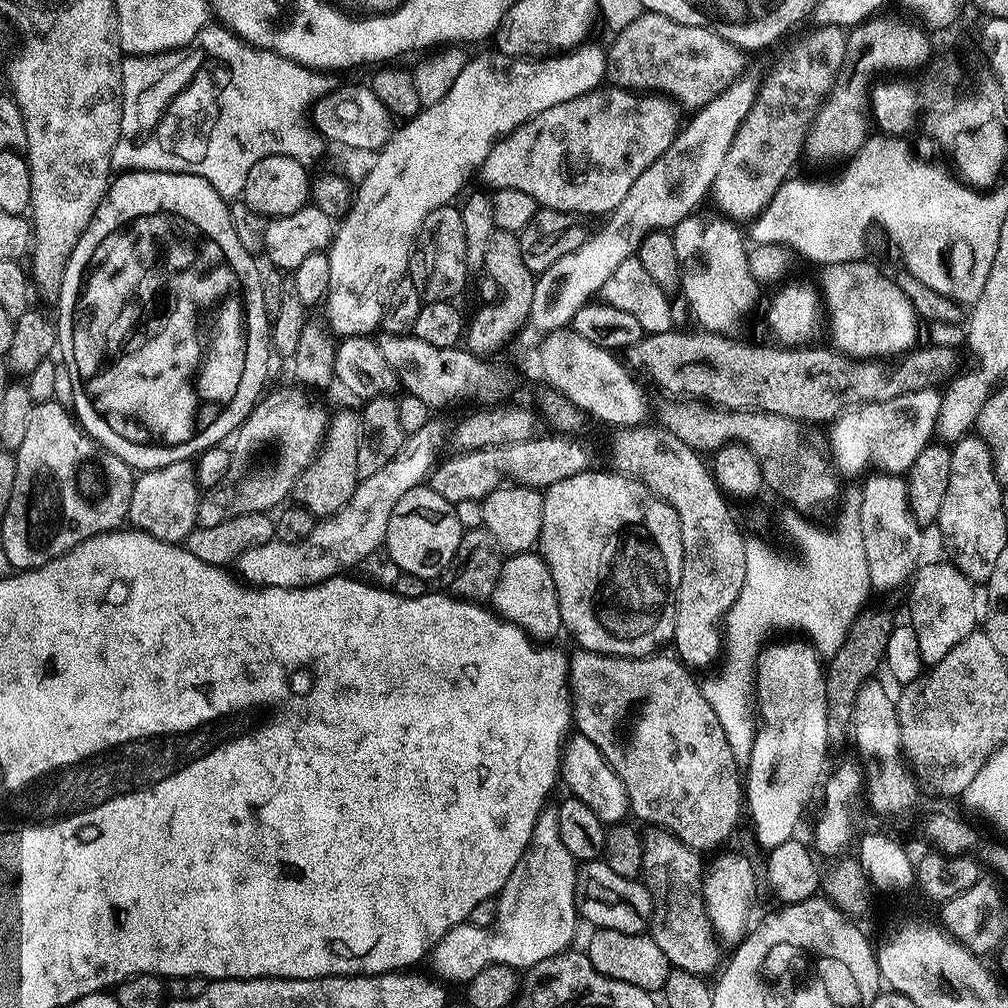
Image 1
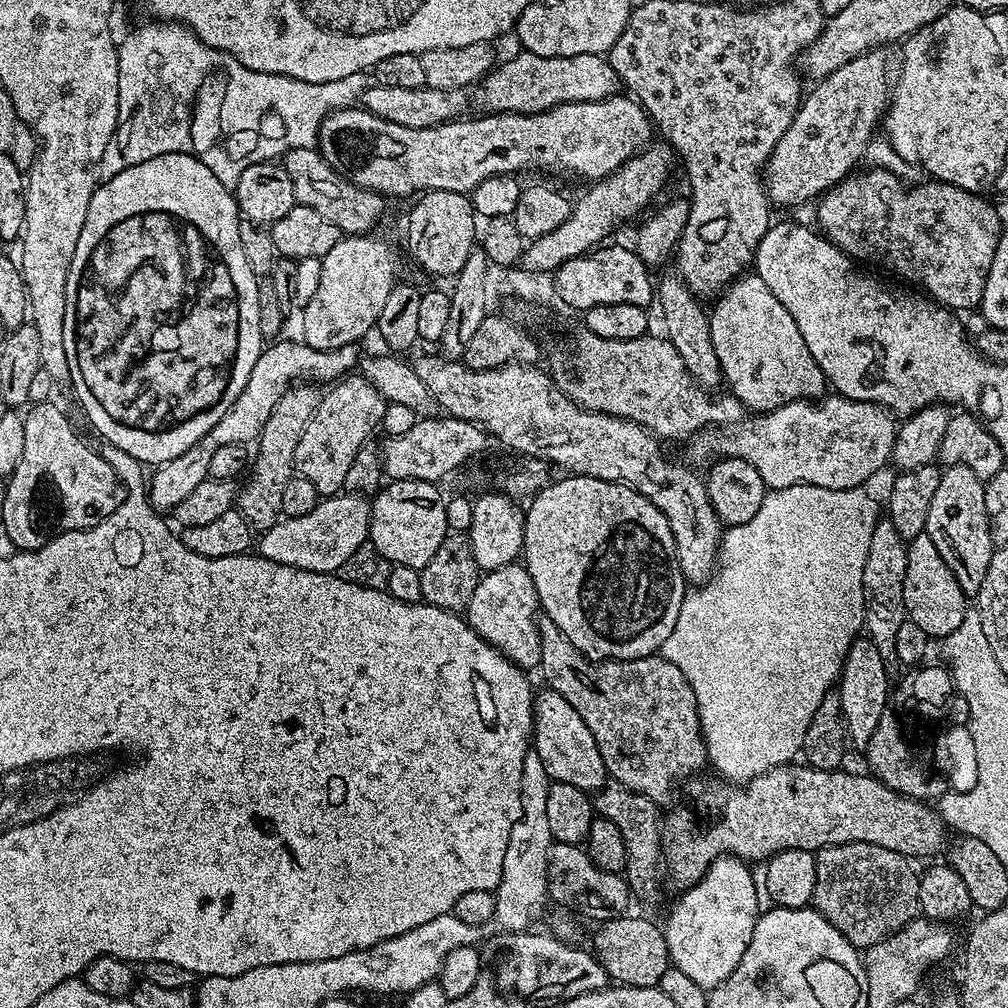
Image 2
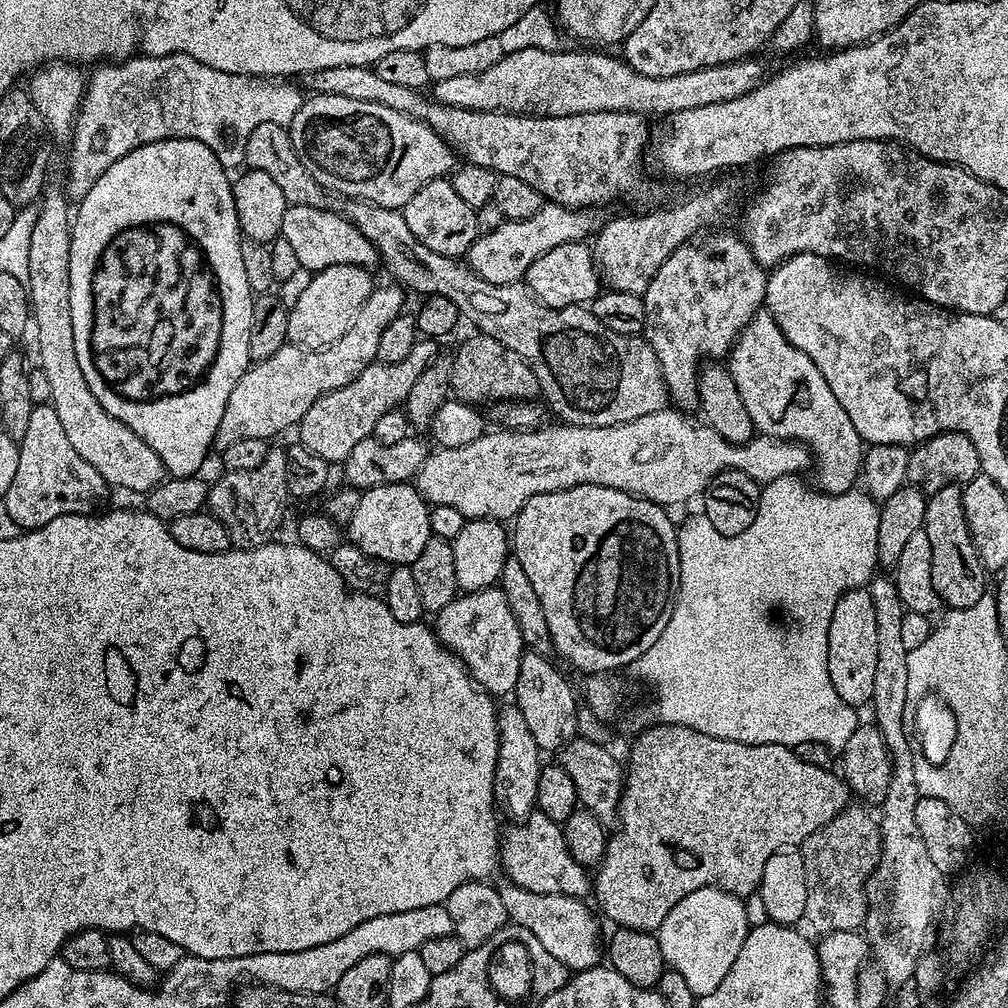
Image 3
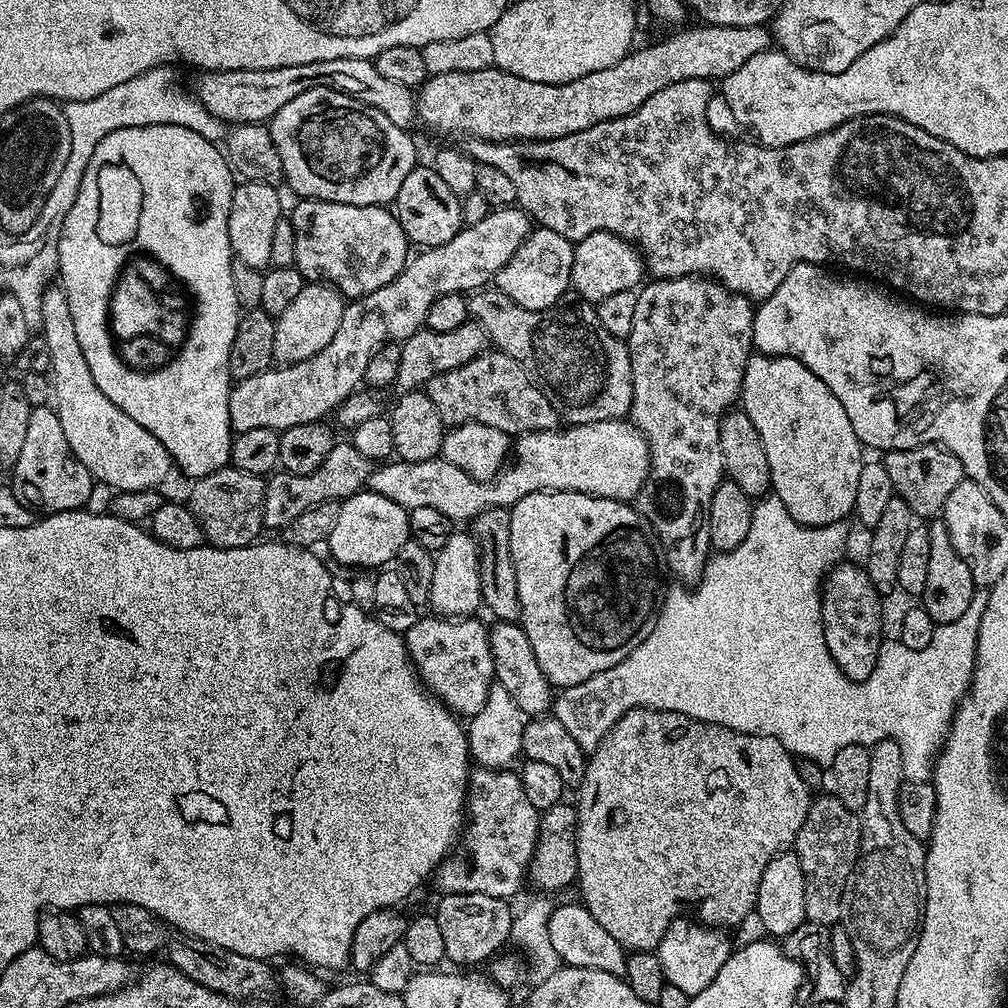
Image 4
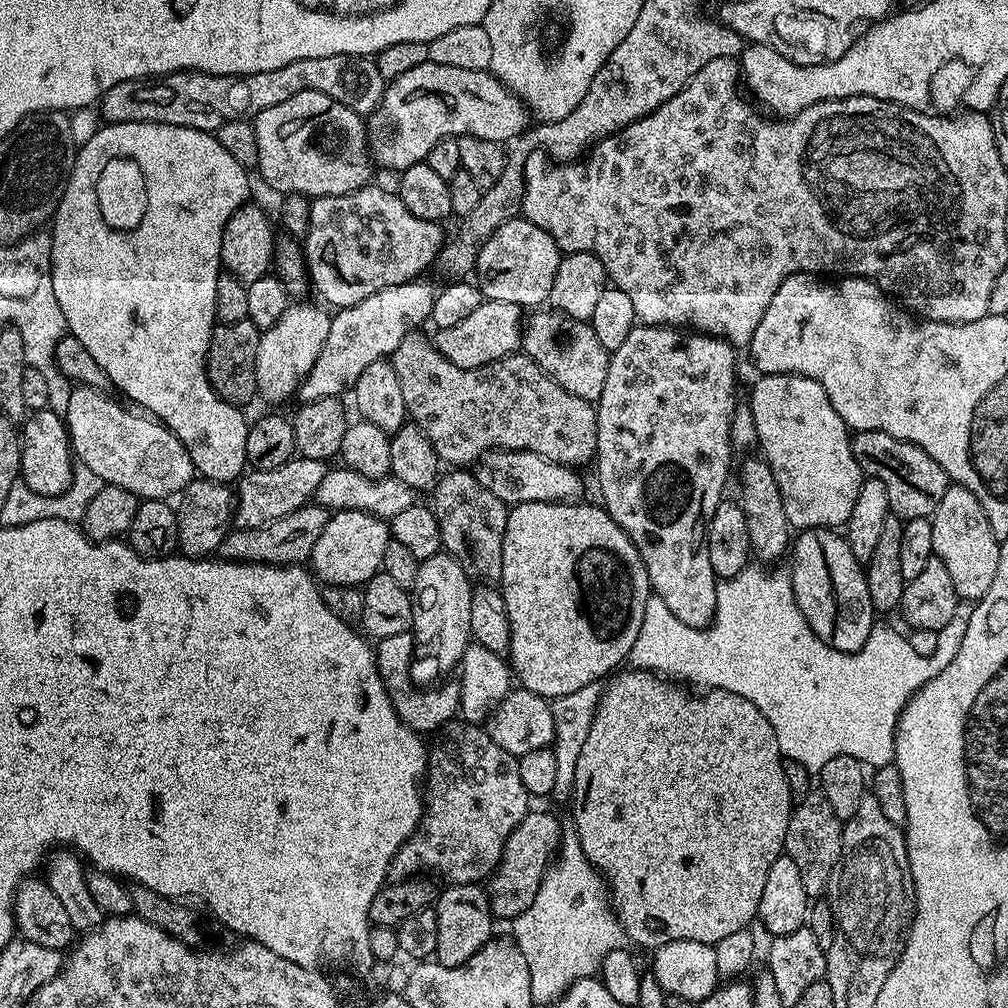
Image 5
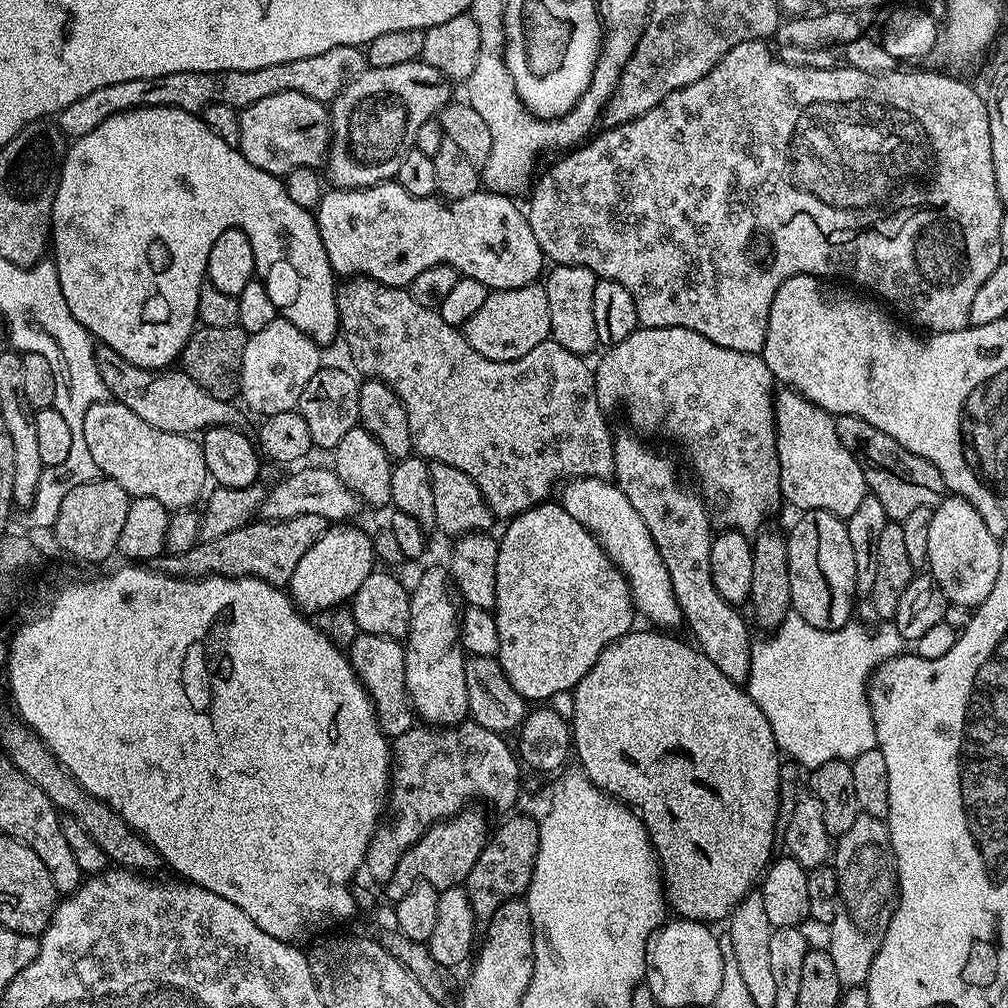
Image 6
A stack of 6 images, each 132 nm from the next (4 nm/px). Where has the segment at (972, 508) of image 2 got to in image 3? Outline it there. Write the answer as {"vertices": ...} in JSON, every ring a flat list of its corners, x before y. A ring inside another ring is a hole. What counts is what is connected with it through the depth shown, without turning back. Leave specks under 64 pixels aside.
{"vertices":[[951,484,931,493,928,496,926,518,922,529,926,538,930,538,932,547,930,570,934,577,934,590,938,590,941,601,949,609,974,606,974,602,978,602,986,594,984,588,986,569,980,563,976,548,972,545,972,535,968,529,966,514,962,510,961,491,961,485]]}

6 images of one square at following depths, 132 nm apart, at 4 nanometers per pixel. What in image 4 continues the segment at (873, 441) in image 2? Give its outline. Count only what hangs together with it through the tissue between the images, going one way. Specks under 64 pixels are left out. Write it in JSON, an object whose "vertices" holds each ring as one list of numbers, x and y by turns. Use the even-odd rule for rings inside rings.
{"vertices":[[627,419,573,424,565,432,525,432,515,441,514,455,504,471,489,482,475,480,466,470,450,466,442,458,401,460,373,467,367,487,398,502,409,510,434,506,454,522,470,522,487,508,511,509,522,498,535,492,584,492,611,500,631,501,648,480,652,459,644,433]]}

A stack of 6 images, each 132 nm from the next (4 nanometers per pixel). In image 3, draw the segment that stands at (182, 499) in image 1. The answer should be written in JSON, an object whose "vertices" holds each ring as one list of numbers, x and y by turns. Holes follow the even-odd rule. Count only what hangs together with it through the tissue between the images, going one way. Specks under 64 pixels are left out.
{"vertices":[[373,287,362,310,356,315,356,321,329,348,312,352,308,348,286,343,277,352,270,354,270,358,253,363,234,386,230,402,226,402,226,410,222,410,215,447,222,450,241,438,271,441,272,436,286,431,291,424,292,427,299,425,306,410,310,410,318,398,354,382,354,378,358,378,358,374,362,374,362,370,376,360,378,342,386,326,390,326,390,322,394,322,405,311,405,289,392,287]]}

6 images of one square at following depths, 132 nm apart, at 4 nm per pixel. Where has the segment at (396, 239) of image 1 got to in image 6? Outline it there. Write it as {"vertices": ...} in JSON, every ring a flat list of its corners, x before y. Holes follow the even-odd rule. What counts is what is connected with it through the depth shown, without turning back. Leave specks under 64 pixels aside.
{"vertices":[[277,318,263,330,251,333,242,354,239,395,261,417,291,412,299,405,306,382,321,368,321,349,288,320]]}

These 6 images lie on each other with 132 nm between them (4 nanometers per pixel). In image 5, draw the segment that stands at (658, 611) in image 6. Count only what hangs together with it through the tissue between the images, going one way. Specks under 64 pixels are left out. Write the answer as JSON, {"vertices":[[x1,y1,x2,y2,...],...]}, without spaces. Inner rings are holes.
{"vertices":[[494,448,481,456,474,465,474,475,494,498,502,498,509,506,525,504,526,502,568,502,580,492,579,471,573,470,567,464,559,464,542,454,534,454,526,450,510,450,509,448]]}

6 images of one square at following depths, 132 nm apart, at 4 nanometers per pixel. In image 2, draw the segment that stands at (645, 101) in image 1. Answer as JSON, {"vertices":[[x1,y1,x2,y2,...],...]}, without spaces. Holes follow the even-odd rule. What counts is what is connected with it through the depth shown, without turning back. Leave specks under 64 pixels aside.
{"vertices":[[615,95,610,100,599,100,598,102,590,102,586,104,559,104,556,108,550,109,548,112,535,112,532,116,522,116,519,112,502,112,499,114,484,114,481,120,464,120,465,118,457,118,449,120,447,124,437,124,435,128,411,128,410,126,398,126,389,120,383,120,380,116,375,116,363,106,353,106,351,108,342,108,333,111,331,114,325,115,321,124,323,133,329,132,332,135,332,144,328,144,322,148,323,155,329,161,335,162,334,167,350,182,354,182,360,188,369,188,372,192,378,192,385,198,391,196,412,196,431,192,463,192,471,194,478,186,478,182,482,182,486,178,494,178,495,176,506,176,509,174,519,173,519,168,524,168,527,164,557,164,560,168,565,168,568,172,577,172,580,176,585,176,588,182,597,182,605,177,617,172,618,169,631,160,637,152,641,151,649,143,648,126,650,128,650,119,647,112,635,99,626,100,623,95]]}

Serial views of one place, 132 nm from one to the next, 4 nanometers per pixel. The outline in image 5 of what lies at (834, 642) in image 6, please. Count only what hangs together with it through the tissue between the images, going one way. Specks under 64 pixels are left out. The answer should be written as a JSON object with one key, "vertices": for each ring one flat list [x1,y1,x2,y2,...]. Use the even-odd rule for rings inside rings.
{"vertices":[[749,566,716,586,716,617,707,628,686,626,655,594,646,602,646,618,638,630,638,642,630,650,627,663,636,670,655,672,685,685,697,684,700,690,733,692,758,706,770,722,778,738,781,753,794,762,802,762,809,772,816,774,830,758,849,756,858,758,869,769,875,770,896,759,896,723,904,713,908,700,926,682,930,682,950,662,966,638,970,614,974,604,960,600,954,618,939,633,934,654,922,657,915,651,904,632,895,632,880,622,873,623,866,642,857,652,839,652,830,647,806,622,794,598,792,577,787,571,767,572,767,567]]}

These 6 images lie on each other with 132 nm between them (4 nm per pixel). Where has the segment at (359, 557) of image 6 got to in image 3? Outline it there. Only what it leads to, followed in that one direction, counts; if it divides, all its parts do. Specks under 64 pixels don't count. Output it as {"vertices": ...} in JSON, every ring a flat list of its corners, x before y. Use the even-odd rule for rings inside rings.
{"vertices":[[411,483,374,486,361,491,358,510,347,521,346,536,358,550,384,560,389,566,409,566,422,554,426,542,433,536,430,530,429,503]]}

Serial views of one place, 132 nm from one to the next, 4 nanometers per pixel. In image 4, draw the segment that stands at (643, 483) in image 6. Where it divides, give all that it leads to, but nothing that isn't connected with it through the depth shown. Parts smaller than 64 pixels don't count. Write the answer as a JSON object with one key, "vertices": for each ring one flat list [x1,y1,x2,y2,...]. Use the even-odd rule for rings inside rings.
{"vertices":[[679,276,673,280,653,279,651,283,645,283,636,292,638,303,634,305,634,322,626,341,628,353,630,354,630,366,632,367,632,385,634,386,630,420,631,423,636,425,636,429,644,433,644,437,648,443,648,453,652,459,652,464,648,467,648,480,640,487,640,492,634,498,634,507,636,511,644,515,646,522,650,522,650,526,658,534,660,545,664,547,664,563,667,571,671,575,673,572,680,579,677,581,681,585,695,586,702,578,710,555,710,545,708,542,710,498,714,498,714,490,718,490,720,481,725,479,722,446,720,445,720,417,740,399,740,387,742,386,744,371,748,365,749,356,753,355,754,352,752,347,754,304,747,296,732,292,729,288,725,288,724,285,717,282,717,280,707,276]]}

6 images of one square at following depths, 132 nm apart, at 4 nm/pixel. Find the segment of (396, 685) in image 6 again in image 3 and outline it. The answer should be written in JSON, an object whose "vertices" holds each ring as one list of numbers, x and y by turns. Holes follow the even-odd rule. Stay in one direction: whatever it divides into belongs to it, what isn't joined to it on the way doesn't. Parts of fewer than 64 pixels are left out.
{"vertices":[[493,586,483,588,480,592,466,592,457,595,456,599,446,606,442,606,442,610,435,613,434,620,436,620,436,624,434,623,436,637,467,668,469,676,479,687,493,698,501,698,500,696,506,695,507,692,508,695,515,693,518,666,522,666,526,645,522,638,522,630,518,630,518,624,514,622,510,602,506,602,503,587]]}

